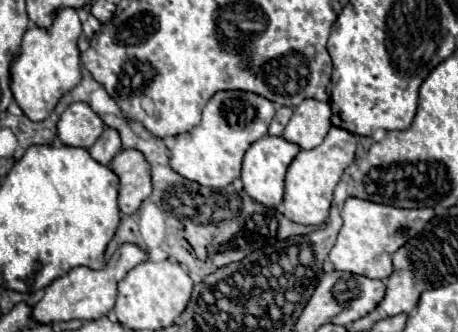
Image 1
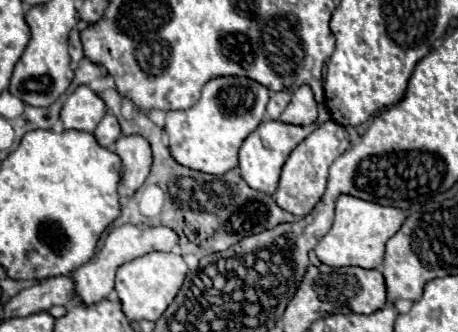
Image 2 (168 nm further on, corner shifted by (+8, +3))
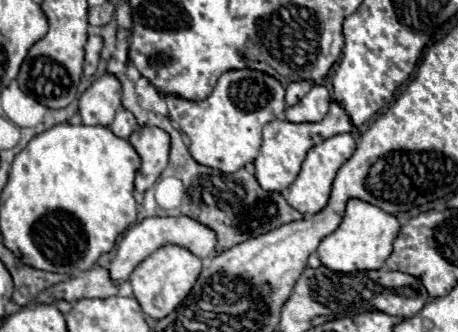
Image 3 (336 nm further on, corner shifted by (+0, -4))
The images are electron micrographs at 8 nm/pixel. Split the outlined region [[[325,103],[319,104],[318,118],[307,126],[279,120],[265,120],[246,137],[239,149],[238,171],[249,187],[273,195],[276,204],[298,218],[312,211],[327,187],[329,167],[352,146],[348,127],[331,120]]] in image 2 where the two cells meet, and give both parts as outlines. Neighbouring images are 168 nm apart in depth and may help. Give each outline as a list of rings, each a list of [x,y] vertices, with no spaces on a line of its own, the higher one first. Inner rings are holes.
[[[325,103],[319,104],[318,118],[315,123],[307,126],[292,125],[279,120],[265,120],[246,137],[239,149],[239,166],[238,171],[249,187],[255,191],[262,191],[267,195],[273,195],[278,187],[278,180],[283,165],[286,163],[288,156],[298,144],[306,139],[312,131],[331,120],[332,114]]]
[[[334,120],[326,121],[291,151],[282,167],[278,187],[273,194],[276,204],[281,209],[293,213],[298,218],[304,217],[312,211],[325,193],[330,165],[352,146],[352,141],[348,142],[346,131],[349,131],[348,127],[336,123]]]

